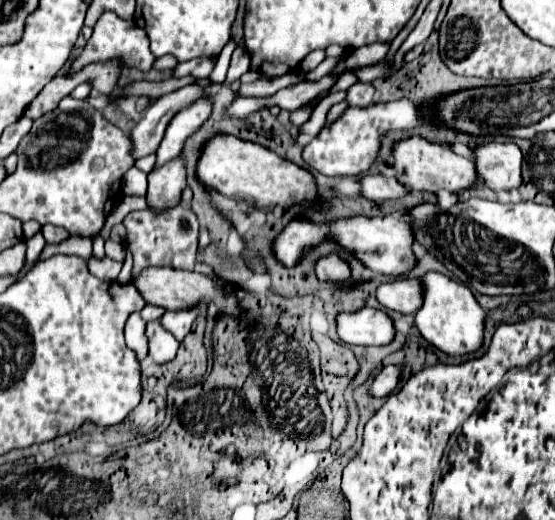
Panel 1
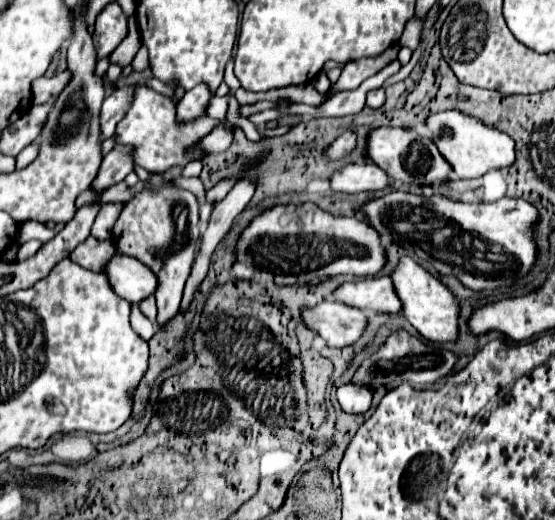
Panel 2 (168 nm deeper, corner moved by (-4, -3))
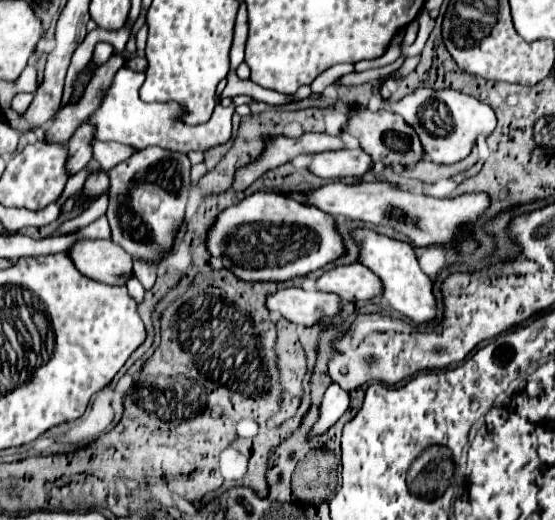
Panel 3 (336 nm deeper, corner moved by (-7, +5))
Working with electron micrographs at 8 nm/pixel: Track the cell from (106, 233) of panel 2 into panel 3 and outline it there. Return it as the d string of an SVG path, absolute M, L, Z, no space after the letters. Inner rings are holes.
M107 194L99 196L99 198L97 198L83 214L79 214L77 218L63 222L63 224L57 228L57 232L55 232L53 236L61 236L61 234L67 234L67 232L71 232L71 230L75 230L75 228L83 228L83 226L91 224L93 220L97 220L99 216L103 216L105 210L107 210Z

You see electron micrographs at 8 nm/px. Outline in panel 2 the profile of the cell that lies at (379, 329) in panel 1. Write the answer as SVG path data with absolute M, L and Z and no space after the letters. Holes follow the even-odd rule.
M320 302L314 308L302 310L302 318L332 348L354 344L368 326L364 312L342 302Z

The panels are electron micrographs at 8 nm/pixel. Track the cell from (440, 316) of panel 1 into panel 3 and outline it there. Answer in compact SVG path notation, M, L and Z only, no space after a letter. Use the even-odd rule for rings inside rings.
M355 228L351 232L351 238L359 246L357 262L367 266L375 276L381 278L381 284L383 284L381 296L389 302L389 306L417 324L431 322L435 318L435 296L431 290L433 282L419 268L413 246L409 242L393 240L389 236L383 236L383 234L377 234L375 230L365 230L365 228Z

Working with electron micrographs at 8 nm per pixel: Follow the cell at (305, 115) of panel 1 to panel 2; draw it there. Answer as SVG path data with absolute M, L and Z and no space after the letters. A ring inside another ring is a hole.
M394 44L394 48L388 48L388 52L384 52L384 56L376 56L376 58L364 58L364 60L356 60L356 62L348 62L342 70L342 76L338 78L336 84L330 86L328 90L328 98L332 98L334 94L342 92L342 90L356 90L366 78L374 76L378 70L382 70L390 60L396 58L400 50L400 44Z

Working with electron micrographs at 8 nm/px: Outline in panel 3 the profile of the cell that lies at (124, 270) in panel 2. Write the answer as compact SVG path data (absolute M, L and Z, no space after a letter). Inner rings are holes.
M77 240L67 256L83 276L105 284L125 284L125 276L133 274L131 256L111 240Z

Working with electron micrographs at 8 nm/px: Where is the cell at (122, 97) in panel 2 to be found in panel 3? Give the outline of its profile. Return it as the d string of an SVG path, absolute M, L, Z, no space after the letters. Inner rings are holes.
M91 124L79 126L73 134L73 138L69 140L67 148L69 148L69 160L65 170L69 170L69 176L75 176L79 170L83 170L87 166L87 162L91 160Z

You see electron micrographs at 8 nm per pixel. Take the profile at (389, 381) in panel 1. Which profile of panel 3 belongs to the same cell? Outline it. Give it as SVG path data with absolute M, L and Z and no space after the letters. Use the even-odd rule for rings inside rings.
M331 384L319 404L319 418L313 424L309 438L325 434L349 408L349 392L343 392L337 384Z

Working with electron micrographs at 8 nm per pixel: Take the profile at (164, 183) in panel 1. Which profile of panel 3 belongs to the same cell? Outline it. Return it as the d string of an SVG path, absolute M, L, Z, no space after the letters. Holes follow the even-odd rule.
M93 140L91 142L91 150L93 150L93 158L101 164L103 170L113 168L115 164L127 160L133 156L133 148L117 144L117 142L99 142Z

